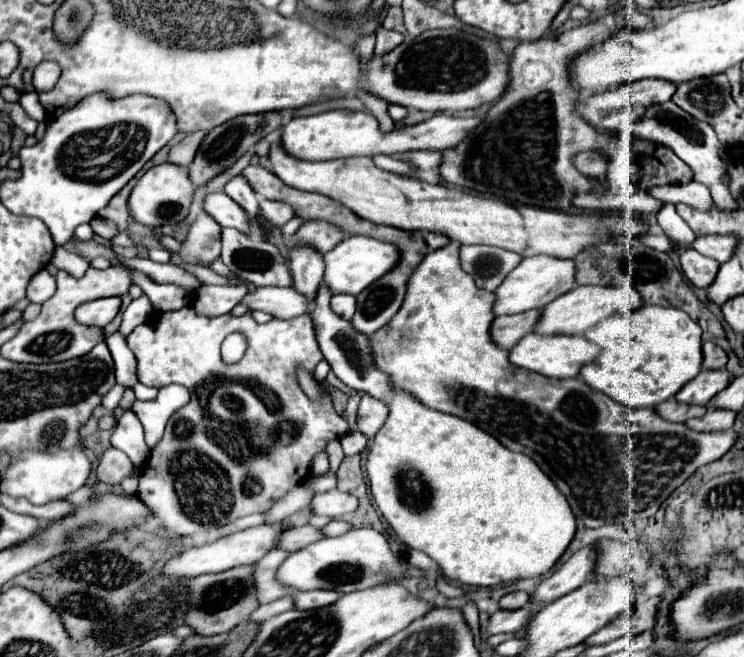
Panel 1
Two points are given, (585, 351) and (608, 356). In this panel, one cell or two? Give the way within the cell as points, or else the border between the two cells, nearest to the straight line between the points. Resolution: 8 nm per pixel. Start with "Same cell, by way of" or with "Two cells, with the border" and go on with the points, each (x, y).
Two cells, with the border (578, 378), (580, 369), (585, 364), (592, 362), (598, 356), (600, 350), (600, 348), (596, 344), (589, 342), (589, 340), (587, 340), (583, 335)

